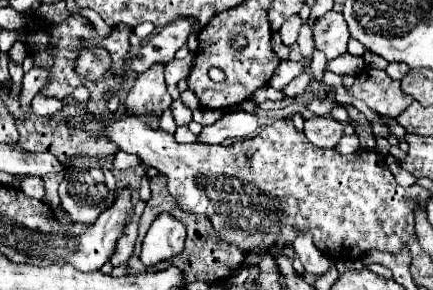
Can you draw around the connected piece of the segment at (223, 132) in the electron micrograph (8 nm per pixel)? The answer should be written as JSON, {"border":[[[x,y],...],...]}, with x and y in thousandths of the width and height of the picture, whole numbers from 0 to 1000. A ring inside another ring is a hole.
{"border":[[[543,376],[520,390],[506,417],[483,438],[469,438],[469,459],[455,472],[460,493],[515,493],[524,472],[533,479],[575,479],[598,445],[594,390]]]}

